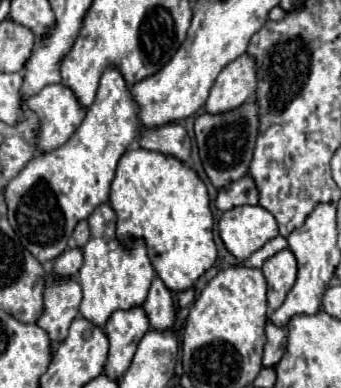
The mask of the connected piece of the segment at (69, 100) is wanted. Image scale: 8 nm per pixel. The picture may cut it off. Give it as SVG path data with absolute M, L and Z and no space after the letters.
M63 84L45 86L39 94L31 96L27 106L39 118L37 128L39 154L47 154L63 146L85 118L85 108L79 106L75 94Z

